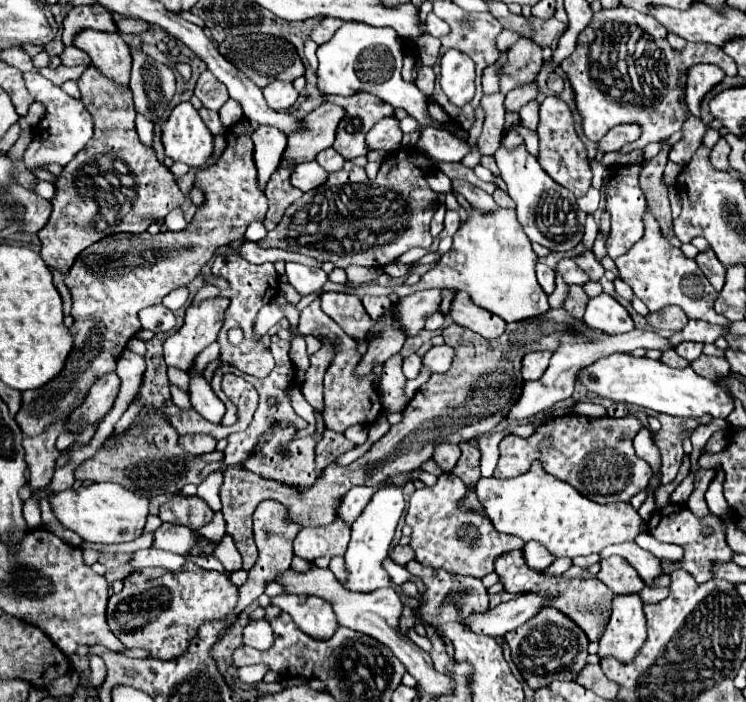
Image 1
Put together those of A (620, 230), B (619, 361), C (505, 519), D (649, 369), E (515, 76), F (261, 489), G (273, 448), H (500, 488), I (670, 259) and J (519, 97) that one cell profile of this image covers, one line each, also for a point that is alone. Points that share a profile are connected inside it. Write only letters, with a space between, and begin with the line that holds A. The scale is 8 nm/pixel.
A
B D
C H
E
F
G
I
J

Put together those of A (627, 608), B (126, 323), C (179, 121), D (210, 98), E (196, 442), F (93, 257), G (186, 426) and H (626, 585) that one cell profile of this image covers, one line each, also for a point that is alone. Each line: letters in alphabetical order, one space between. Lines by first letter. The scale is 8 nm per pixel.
A
B F
C
D
E
G
H

